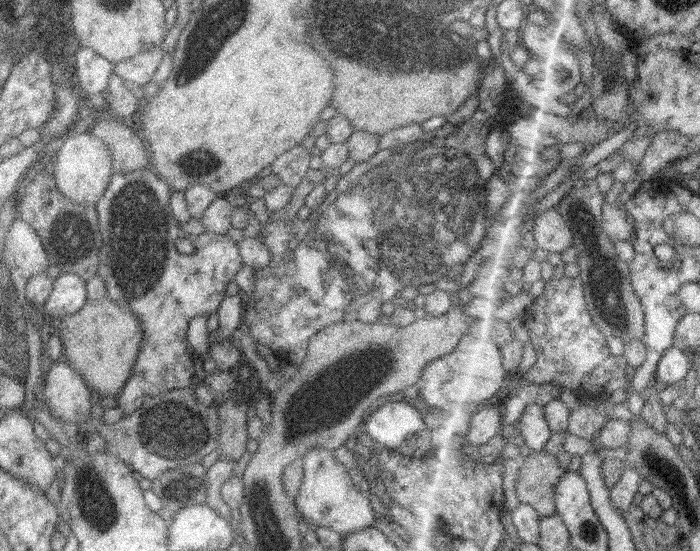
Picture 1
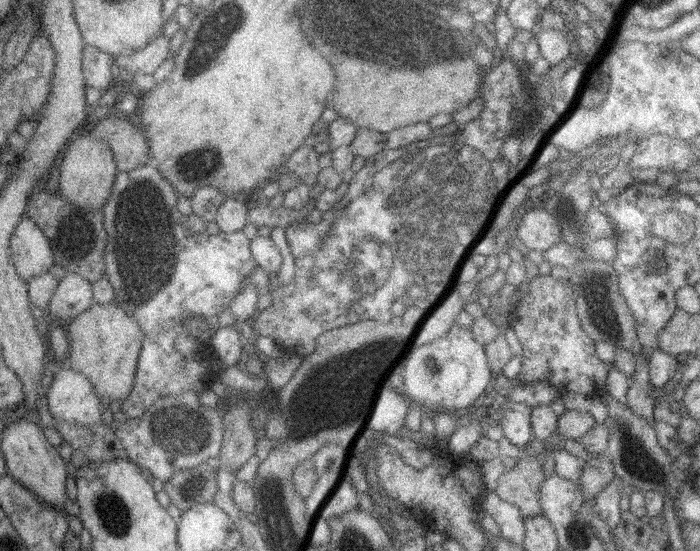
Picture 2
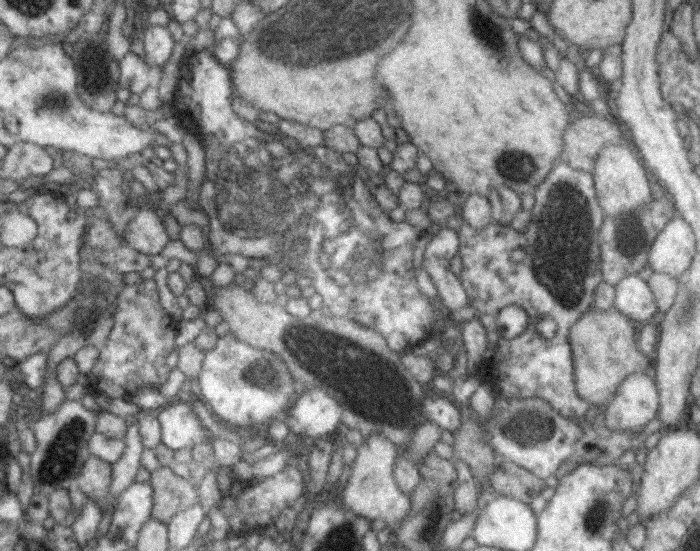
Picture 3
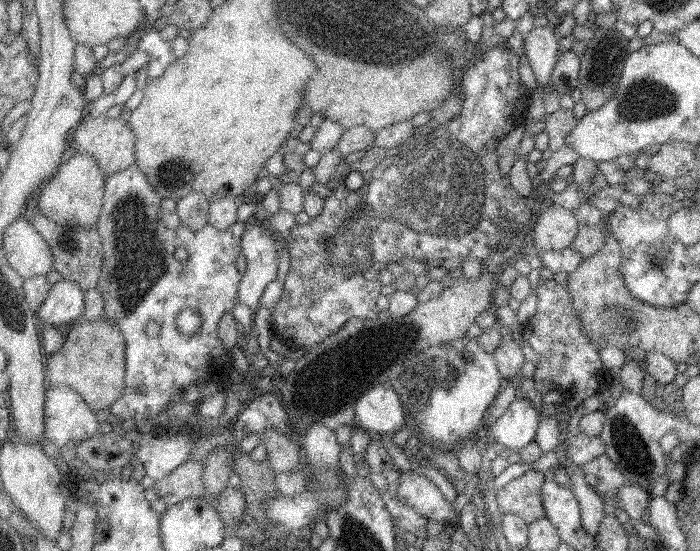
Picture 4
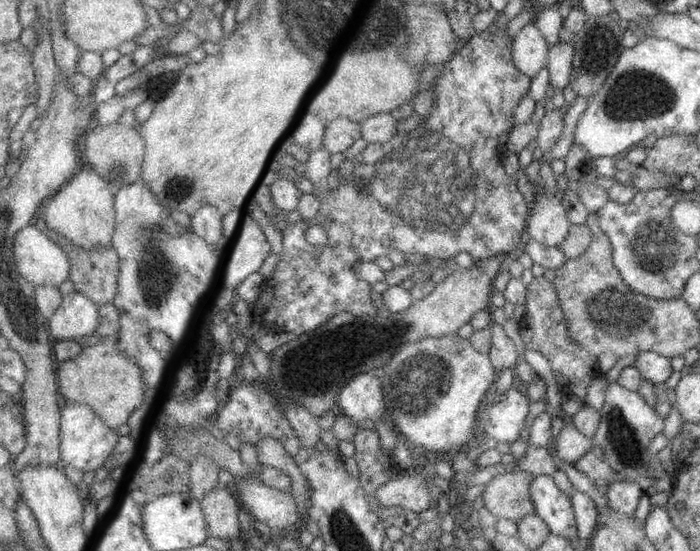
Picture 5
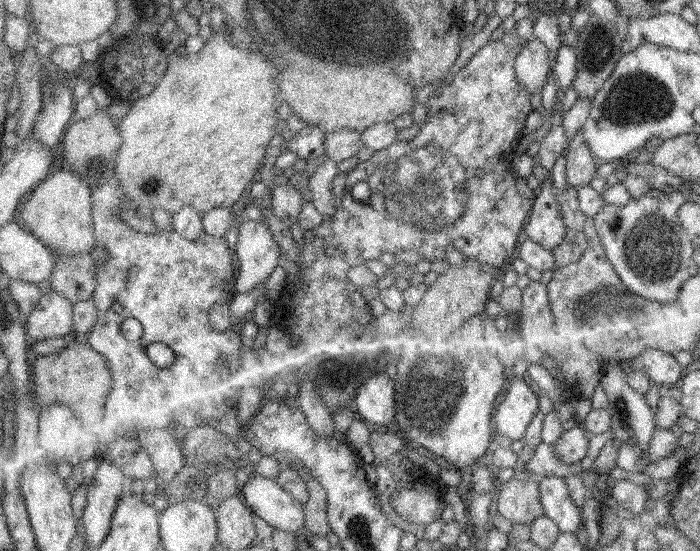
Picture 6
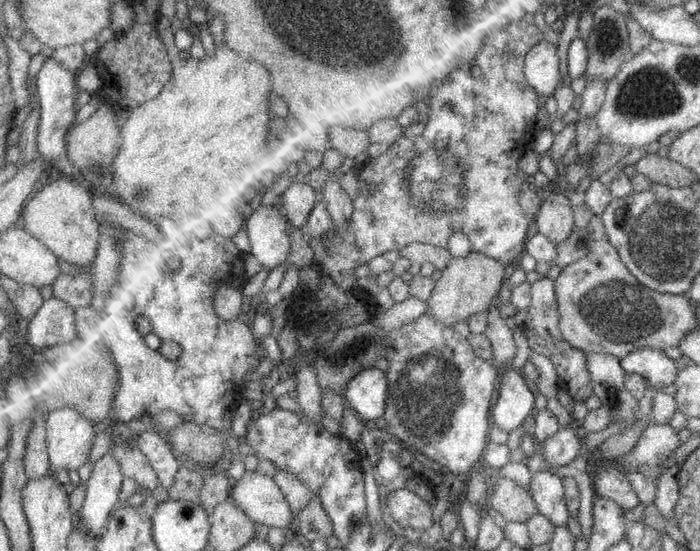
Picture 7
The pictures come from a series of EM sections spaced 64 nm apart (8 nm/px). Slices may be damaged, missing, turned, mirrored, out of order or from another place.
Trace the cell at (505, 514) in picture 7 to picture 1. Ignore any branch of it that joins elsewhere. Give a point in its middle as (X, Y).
(537, 474)

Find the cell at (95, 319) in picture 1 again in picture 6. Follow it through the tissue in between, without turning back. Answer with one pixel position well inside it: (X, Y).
(80, 377)

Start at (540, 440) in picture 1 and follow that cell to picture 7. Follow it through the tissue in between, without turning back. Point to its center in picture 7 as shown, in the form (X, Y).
(515, 403)

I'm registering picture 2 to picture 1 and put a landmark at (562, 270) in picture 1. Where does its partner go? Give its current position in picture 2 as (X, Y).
(549, 270)

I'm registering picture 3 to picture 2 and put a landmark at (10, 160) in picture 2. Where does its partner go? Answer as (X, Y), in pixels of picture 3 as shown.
(693, 158)

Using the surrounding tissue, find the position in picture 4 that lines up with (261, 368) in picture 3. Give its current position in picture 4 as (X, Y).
(438, 368)

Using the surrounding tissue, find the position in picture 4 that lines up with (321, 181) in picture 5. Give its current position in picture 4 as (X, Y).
(328, 185)

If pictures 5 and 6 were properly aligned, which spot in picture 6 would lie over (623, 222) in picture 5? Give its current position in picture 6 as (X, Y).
(623, 227)

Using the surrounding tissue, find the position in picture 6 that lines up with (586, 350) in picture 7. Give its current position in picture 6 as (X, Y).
(588, 348)

